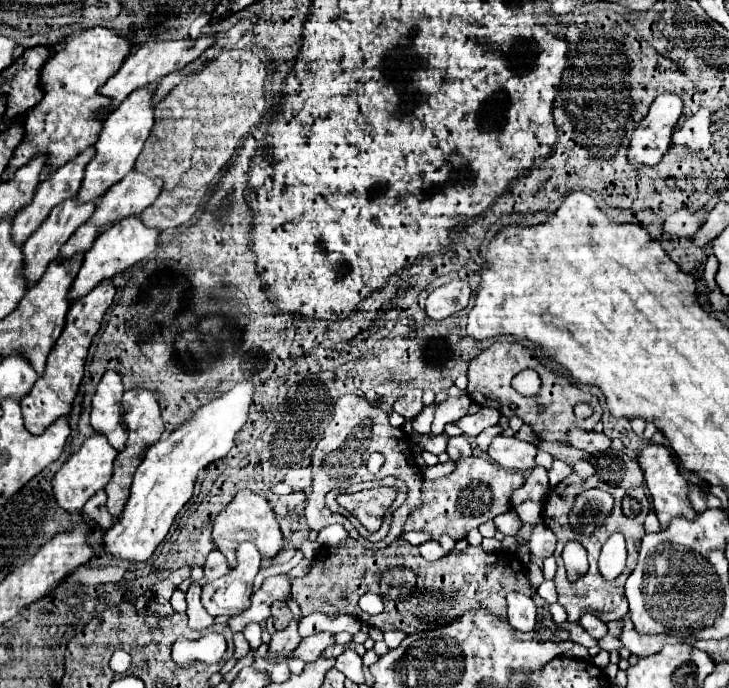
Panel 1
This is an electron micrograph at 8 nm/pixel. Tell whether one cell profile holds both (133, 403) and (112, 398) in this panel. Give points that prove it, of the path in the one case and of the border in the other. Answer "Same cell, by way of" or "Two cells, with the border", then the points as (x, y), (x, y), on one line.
Two cells, with the border (118, 453), (121, 453), (125, 449), (128, 440), (128, 432), (123, 420), (122, 401), (125, 390)

